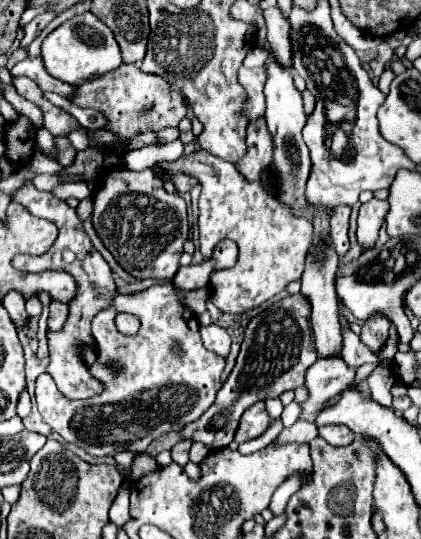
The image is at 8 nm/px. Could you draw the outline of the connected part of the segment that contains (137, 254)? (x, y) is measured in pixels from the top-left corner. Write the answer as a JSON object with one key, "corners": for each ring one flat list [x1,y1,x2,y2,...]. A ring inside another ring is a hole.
{"corners":[[109,170,103,178,99,178,97,200,93,208,93,226,107,246,107,250,115,256,115,260,135,278,155,278,167,280,173,278,179,270,179,256,183,254,183,244,189,238,187,226,187,208,185,200,175,192,167,194,163,190,163,178,155,176,153,170,129,172,129,170]]}

